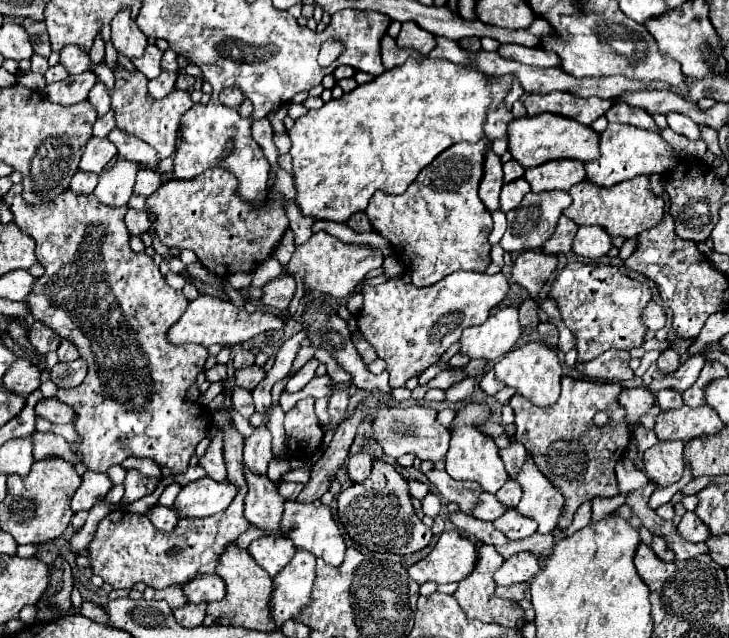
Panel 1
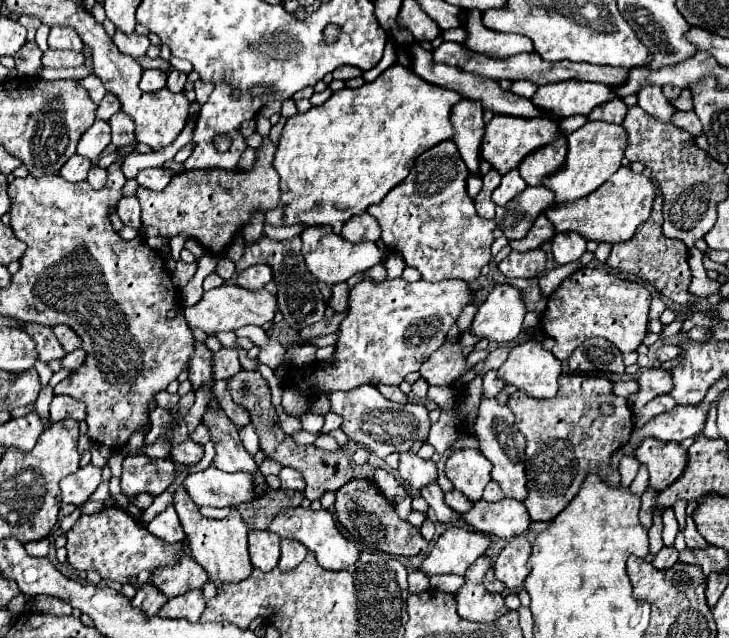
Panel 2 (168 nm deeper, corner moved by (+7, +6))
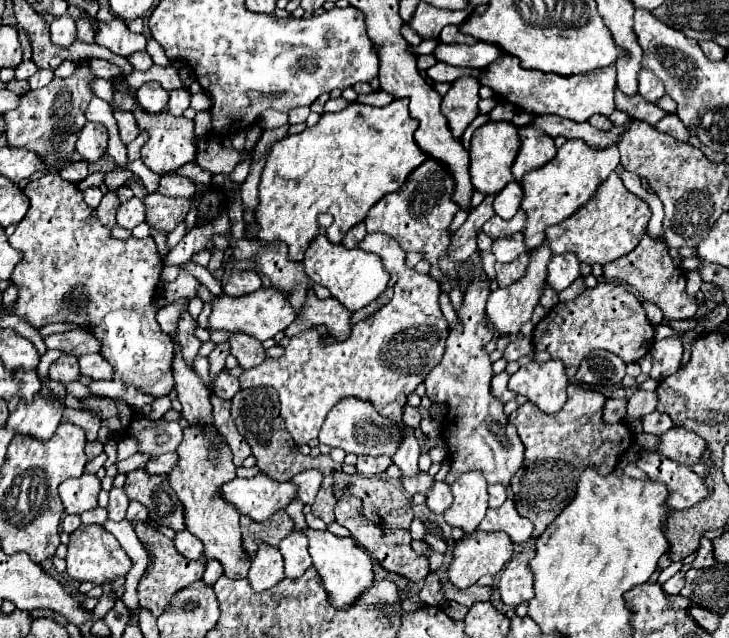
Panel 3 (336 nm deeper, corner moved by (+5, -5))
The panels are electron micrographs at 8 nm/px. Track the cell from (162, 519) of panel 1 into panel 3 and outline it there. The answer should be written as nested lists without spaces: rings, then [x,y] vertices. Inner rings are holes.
[[[177,532],[173,538],[173,544],[177,548],[177,552],[181,552],[181,556],[185,556],[187,560],[201,560],[201,552],[203,552],[203,542],[197,540],[191,532]]]

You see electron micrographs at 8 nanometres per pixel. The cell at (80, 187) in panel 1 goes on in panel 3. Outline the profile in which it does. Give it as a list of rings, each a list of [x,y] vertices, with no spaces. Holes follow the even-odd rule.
[[[79,160],[79,162],[71,162],[69,166],[65,166],[59,174],[63,180],[67,180],[71,184],[79,184],[81,180],[85,180],[89,176],[89,170],[87,170],[87,164],[83,160]]]

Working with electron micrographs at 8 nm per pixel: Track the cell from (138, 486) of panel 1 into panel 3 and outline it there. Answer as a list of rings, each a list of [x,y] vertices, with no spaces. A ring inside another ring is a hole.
[[[133,470],[127,474],[125,494],[129,496],[129,500],[139,500],[149,510],[151,520],[175,532],[185,530],[183,506],[177,500],[167,476]]]

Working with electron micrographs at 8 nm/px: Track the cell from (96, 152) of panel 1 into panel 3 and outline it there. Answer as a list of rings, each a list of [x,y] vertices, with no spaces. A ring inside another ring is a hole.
[[[87,122],[77,140],[77,152],[87,164],[95,164],[107,152],[107,128],[103,124]]]

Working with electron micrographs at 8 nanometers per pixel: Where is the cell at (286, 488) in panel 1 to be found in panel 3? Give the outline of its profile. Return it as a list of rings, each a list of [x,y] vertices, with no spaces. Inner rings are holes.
[[[305,470],[305,472],[297,474],[291,482],[297,486],[297,498],[303,504],[313,504],[315,494],[317,494],[317,490],[321,486],[321,472]]]

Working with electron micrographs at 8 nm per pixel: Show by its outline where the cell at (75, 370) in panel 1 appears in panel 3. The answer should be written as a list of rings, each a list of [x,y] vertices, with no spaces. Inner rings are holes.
[[[85,354],[79,358],[81,374],[89,376],[93,380],[109,380],[113,374],[111,364],[101,354]]]

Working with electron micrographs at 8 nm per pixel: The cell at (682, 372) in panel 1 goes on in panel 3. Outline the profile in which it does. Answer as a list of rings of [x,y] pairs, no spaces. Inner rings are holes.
[[[635,390],[635,394],[629,398],[629,404],[627,404],[627,420],[629,422],[641,420],[653,410],[657,410],[657,392]]]

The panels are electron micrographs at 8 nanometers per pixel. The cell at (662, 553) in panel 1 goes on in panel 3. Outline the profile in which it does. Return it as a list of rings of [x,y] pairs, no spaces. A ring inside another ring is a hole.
[[[677,572],[675,576],[671,576],[665,584],[661,584],[661,588],[667,592],[667,594],[679,594],[681,588],[685,584],[685,574],[683,572]]]

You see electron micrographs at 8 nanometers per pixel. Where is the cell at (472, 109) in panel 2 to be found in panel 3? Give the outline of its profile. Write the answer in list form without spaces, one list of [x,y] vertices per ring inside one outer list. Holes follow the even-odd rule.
[[[459,78],[451,84],[451,90],[443,96],[441,112],[449,122],[451,134],[461,140],[467,126],[479,116],[479,80]]]

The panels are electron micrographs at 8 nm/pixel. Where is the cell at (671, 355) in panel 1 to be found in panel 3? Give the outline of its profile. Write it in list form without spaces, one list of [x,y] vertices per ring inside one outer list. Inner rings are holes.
[[[677,336],[665,338],[665,340],[661,340],[661,342],[655,342],[651,354],[653,354],[651,378],[659,380],[659,382],[681,368],[683,346],[681,346],[681,340],[679,340]]]

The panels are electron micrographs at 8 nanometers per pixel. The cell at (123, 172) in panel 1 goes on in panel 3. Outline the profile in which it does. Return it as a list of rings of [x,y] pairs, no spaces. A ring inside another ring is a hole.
[[[93,186],[93,188],[87,188],[87,190],[83,192],[83,196],[85,196],[85,202],[87,202],[91,208],[97,208],[99,202],[101,202],[101,198],[103,198],[103,192],[101,192],[99,186]]]

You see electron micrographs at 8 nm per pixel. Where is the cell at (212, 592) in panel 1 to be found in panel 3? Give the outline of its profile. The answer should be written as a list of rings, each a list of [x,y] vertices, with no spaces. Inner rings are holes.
[[[133,522],[133,528],[135,528],[139,540],[141,540],[145,546],[149,546],[149,550],[151,550],[151,554],[153,554],[153,566],[151,566],[149,572],[141,578],[139,588],[137,588],[137,592],[139,592],[139,604],[141,604],[143,608],[149,608],[155,616],[159,616],[159,614],[167,608],[167,604],[169,604],[169,600],[173,598],[175,592],[179,592],[181,588],[185,588],[185,584],[193,584],[193,580],[201,580],[201,578],[203,578],[205,562],[203,562],[203,560],[199,560],[199,562],[197,562],[197,560],[195,560],[195,562],[185,560],[185,558],[175,550],[175,546],[173,546],[173,542],[171,542],[169,538],[165,538],[161,532],[153,530],[153,528],[147,526],[145,522]]]

